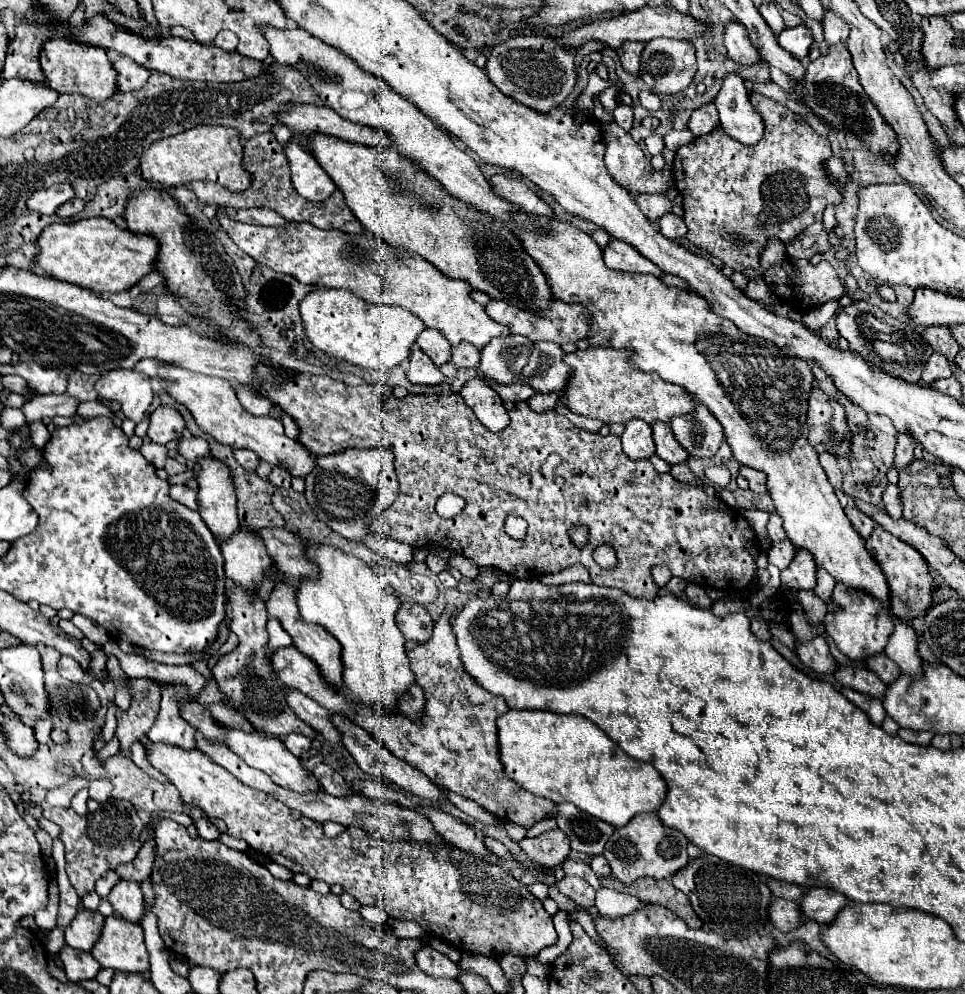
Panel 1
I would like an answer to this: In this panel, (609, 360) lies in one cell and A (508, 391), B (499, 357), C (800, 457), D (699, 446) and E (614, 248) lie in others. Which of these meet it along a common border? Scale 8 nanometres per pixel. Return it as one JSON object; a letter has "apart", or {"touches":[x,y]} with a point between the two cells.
{"A":"apart","B":{"touches":[569,376]},"C":{"touches":[646,371]},"D":{"touches":[693,410]},"E":"apart"}

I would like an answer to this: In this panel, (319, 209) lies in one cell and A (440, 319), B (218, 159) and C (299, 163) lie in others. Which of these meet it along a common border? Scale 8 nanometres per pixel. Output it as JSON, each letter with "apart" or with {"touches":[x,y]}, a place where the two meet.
{"A":{"touches":[327,228]},"B":{"touches":[225,186]},"C":{"touches":[296,187]}}

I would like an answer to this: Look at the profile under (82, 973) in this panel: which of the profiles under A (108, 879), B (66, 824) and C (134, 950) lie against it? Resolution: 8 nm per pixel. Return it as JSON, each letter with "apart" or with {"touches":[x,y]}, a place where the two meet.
{"A":"apart","B":"apart","C":{"touches":[96,960]}}

